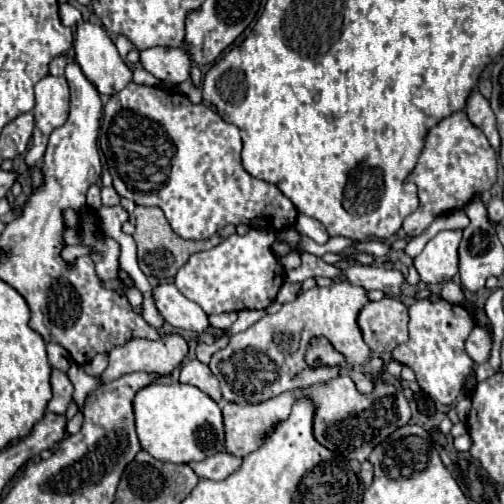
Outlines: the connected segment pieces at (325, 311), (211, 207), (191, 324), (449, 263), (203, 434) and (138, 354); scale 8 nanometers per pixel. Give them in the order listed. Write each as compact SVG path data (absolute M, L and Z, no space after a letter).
M336 280L326 288L314 286L294 302L282 304L276 314L266 314L248 330L234 334L228 346L210 360L210 370L220 380L224 400L234 404L260 404L282 392L336 378L340 366L310 366L304 360L304 350L314 338L330 340L334 350L346 358L348 366L364 364L370 356L370 348L362 340L356 316L366 302L364 288L352 286L348 280Z
M130 82L124 90L116 92L116 96L112 96L108 100L108 104L104 106L104 120L102 120L102 126L100 126L100 148L106 156L106 162L108 162L108 170L112 174L112 180L114 180L114 188L120 196L132 200L134 204L138 206L158 206L168 224L172 226L172 230L184 238L184 240L208 240L210 236L214 236L218 230L222 230L224 226L232 224L232 226L240 226L240 224L246 224L248 228L260 228L260 230L268 230L268 232L280 232L280 230L288 230L296 224L296 208L294 204L274 186L274 184L268 184L268 182L262 182L254 176L250 176L244 166L242 166L242 160L240 160L240 152L242 152L242 140L240 140L240 132L234 124L228 124L224 122L212 108L208 108L206 104L192 104L188 100L188 96L184 96L182 92L178 90L168 90L168 88L162 88L162 86L140 86L136 82Z
M172 282L154 288L156 308L166 322L176 328L192 328L196 334L208 330L208 314L192 300L188 300Z
M442 230L428 240L424 250L414 258L414 268L424 284L448 282L458 274L460 238L462 230Z
M180 382L150 384L136 394L134 412L136 412L136 432L142 450L146 450L160 462L172 464L202 462L208 456L226 450L222 410L210 396L206 396L196 386Z
M166 334L158 340L132 338L124 346L110 352L110 364L104 370L104 380L116 380L130 372L158 372L168 374L188 354L188 344L180 334Z

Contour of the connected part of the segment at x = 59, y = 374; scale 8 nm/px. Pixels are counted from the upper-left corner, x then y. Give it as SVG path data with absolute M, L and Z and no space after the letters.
M54 368L52 370L52 394L54 396L48 402L48 410L56 412L56 414L64 414L70 400L72 400L72 392L74 392L74 388L72 388L72 382L70 382L68 374Z

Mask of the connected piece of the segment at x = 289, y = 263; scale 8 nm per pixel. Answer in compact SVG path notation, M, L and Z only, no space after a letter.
M290 250L290 252L284 254L284 256L280 256L278 252L274 252L274 254L276 254L276 258L280 260L280 264L282 264L284 270L294 270L294 268L300 266L300 254L298 254L296 250Z

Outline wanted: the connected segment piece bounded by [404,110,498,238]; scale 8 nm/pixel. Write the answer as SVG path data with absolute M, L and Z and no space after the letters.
M462 110L440 120L434 128L428 130L418 164L408 174L408 180L418 186L420 206L404 220L406 234L410 238L420 236L440 214L462 210L476 196L476 192L482 194L492 188L492 184L496 182L496 166L498 154Z

